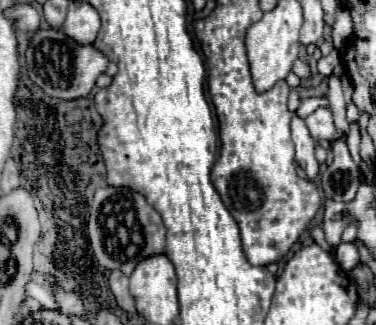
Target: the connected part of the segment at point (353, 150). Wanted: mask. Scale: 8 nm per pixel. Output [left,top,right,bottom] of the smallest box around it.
[348,123,360,163]

